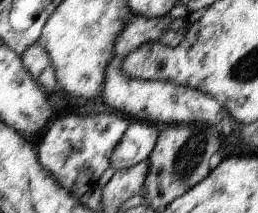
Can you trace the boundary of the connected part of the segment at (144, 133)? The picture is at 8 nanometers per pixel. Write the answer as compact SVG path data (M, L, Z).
M149 121L130 123L123 138L111 155L110 167L101 175L98 186L103 188L115 174L125 167L133 167L151 156L157 144L161 126Z

